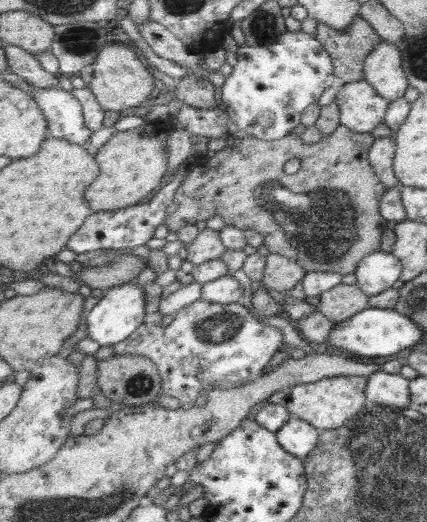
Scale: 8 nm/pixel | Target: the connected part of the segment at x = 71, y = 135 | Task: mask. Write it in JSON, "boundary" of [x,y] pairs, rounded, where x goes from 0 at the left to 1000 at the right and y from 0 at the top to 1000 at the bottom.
{"boundary":[[[143,167],[87,169],[75,174],[91,190],[91,203],[119,232],[117,262],[141,264],[197,280],[213,266],[218,249],[204,239],[197,203],[173,176]]]}

